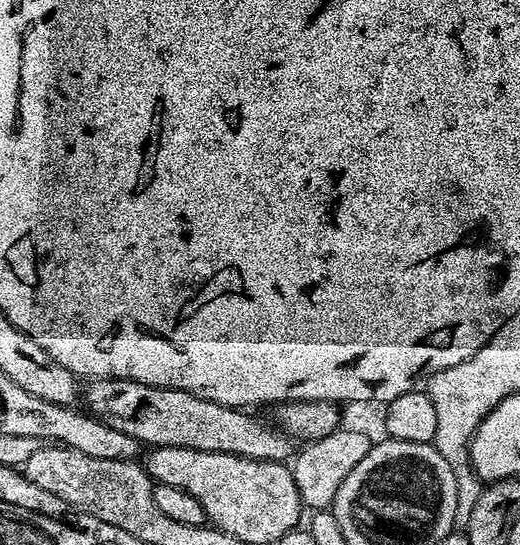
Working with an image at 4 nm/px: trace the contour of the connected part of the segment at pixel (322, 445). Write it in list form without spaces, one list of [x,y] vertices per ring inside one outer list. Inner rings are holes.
[[[339,429],[328,433],[328,437],[307,442],[302,452],[295,454],[292,459],[290,472],[296,481],[296,489],[302,498],[303,508],[326,509],[333,504],[336,497],[336,489],[344,485],[344,477],[364,461],[364,457],[370,452],[372,439],[369,439],[362,431],[345,431]]]

